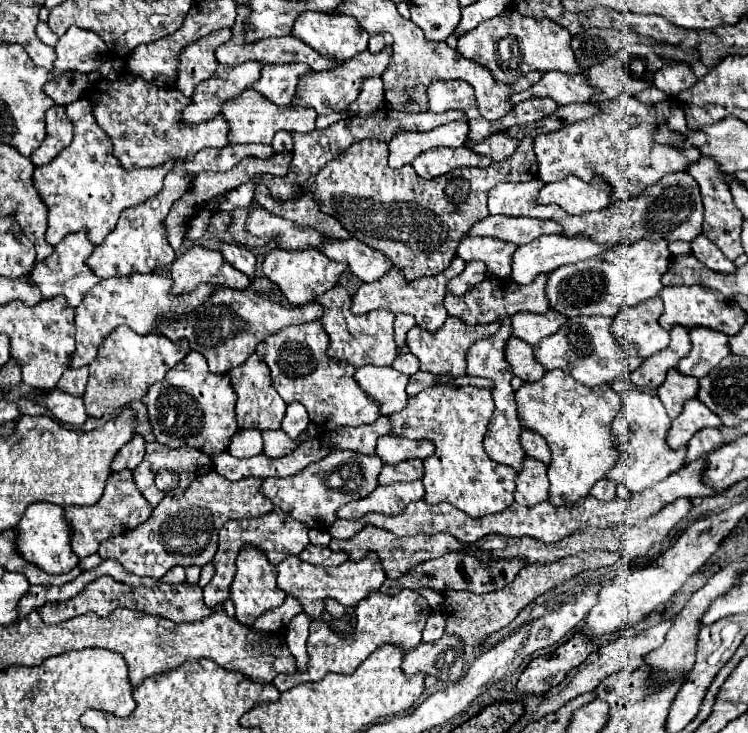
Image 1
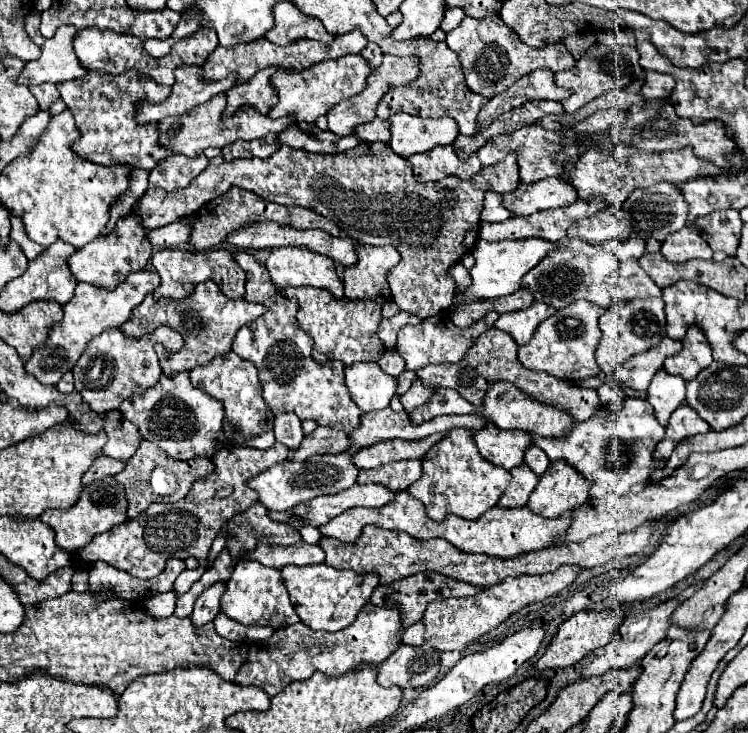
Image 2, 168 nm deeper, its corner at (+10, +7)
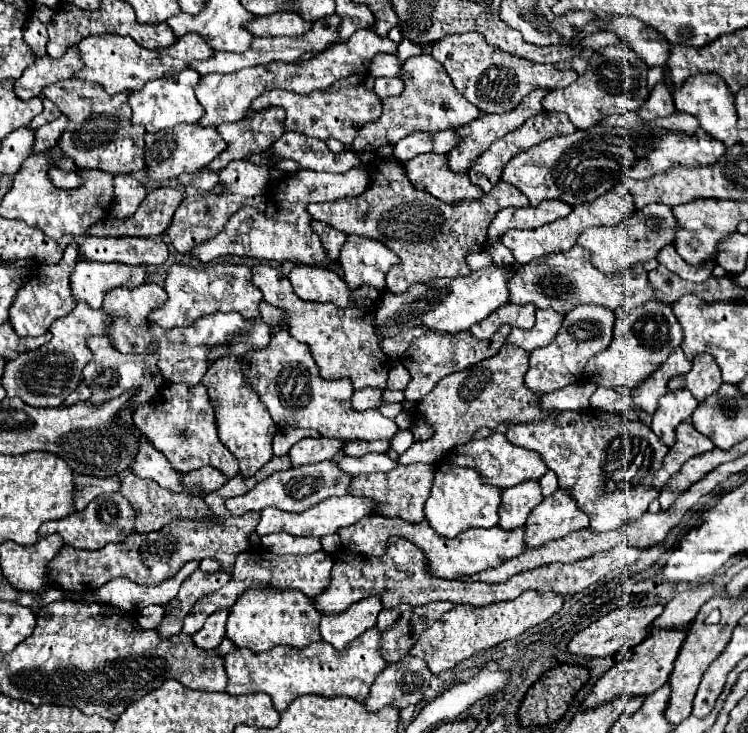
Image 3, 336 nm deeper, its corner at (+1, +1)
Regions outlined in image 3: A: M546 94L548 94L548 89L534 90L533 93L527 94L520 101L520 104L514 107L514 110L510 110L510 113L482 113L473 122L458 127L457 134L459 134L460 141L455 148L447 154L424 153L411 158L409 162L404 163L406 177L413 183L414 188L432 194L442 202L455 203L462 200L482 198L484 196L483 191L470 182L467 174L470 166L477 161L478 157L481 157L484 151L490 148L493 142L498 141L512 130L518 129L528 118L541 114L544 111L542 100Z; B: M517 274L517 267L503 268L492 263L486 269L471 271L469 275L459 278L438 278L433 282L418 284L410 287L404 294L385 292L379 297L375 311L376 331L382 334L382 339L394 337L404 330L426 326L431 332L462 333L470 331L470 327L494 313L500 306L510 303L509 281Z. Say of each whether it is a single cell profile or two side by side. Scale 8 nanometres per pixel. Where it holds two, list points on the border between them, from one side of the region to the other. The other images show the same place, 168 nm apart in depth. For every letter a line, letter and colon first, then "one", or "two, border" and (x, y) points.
A: two, border (447, 154), (446, 162), (449, 166), (455, 172), (466, 173)
B: one

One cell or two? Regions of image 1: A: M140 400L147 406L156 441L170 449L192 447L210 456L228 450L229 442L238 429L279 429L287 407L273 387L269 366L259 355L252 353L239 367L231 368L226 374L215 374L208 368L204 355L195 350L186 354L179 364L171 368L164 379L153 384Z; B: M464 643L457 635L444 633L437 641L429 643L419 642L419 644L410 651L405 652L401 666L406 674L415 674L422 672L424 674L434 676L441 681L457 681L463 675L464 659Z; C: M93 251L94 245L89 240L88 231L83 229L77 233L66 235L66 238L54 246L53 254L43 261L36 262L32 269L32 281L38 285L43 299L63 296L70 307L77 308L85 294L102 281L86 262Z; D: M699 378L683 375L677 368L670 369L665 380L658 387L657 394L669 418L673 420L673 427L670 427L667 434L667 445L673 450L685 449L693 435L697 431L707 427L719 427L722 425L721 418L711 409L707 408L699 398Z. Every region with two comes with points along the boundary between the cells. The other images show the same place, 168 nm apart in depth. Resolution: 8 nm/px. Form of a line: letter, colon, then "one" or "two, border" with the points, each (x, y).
A: two, border (226, 374), (236, 395), (234, 407), (235, 420), (240, 428)
B: one
C: one
D: two, border (696, 397), (689, 398), (673, 420)

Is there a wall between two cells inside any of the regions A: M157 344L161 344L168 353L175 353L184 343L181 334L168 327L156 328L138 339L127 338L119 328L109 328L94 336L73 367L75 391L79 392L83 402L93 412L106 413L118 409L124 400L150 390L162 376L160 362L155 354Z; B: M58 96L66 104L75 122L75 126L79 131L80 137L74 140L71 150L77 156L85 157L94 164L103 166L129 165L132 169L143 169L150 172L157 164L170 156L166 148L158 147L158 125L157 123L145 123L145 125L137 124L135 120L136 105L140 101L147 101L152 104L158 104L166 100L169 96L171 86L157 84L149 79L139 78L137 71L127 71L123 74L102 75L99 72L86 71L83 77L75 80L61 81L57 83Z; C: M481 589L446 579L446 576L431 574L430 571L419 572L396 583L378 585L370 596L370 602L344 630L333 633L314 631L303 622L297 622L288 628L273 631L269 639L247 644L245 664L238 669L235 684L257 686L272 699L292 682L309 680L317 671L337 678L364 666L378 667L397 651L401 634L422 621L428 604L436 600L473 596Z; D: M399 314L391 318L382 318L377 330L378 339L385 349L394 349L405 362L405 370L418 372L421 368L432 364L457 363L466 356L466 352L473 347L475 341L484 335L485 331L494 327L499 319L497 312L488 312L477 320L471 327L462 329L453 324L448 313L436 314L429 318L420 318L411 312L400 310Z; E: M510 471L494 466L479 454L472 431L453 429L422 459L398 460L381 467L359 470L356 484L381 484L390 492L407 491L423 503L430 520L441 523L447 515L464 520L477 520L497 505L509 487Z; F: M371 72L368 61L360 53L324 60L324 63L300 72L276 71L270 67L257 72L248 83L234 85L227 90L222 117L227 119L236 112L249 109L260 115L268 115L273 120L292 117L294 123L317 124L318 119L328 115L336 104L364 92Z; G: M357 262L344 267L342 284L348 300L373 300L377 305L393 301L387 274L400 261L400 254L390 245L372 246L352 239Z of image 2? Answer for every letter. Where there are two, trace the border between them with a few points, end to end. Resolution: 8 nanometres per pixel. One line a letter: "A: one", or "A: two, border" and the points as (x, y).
A: one
B: one
C: two, border (370, 600), (374, 605), (395, 607), (398, 610), (400, 614), (399, 631), (401, 633)
D: two, border (423, 320), (419, 323), (403, 326), (397, 332), (394, 348)
E: two, border (422, 459), (422, 473), (420, 477), (405, 490)
F: two, border (275, 70), (269, 77), (269, 84), (276, 92), (277, 101), (268, 110), (268, 114)
G: one

